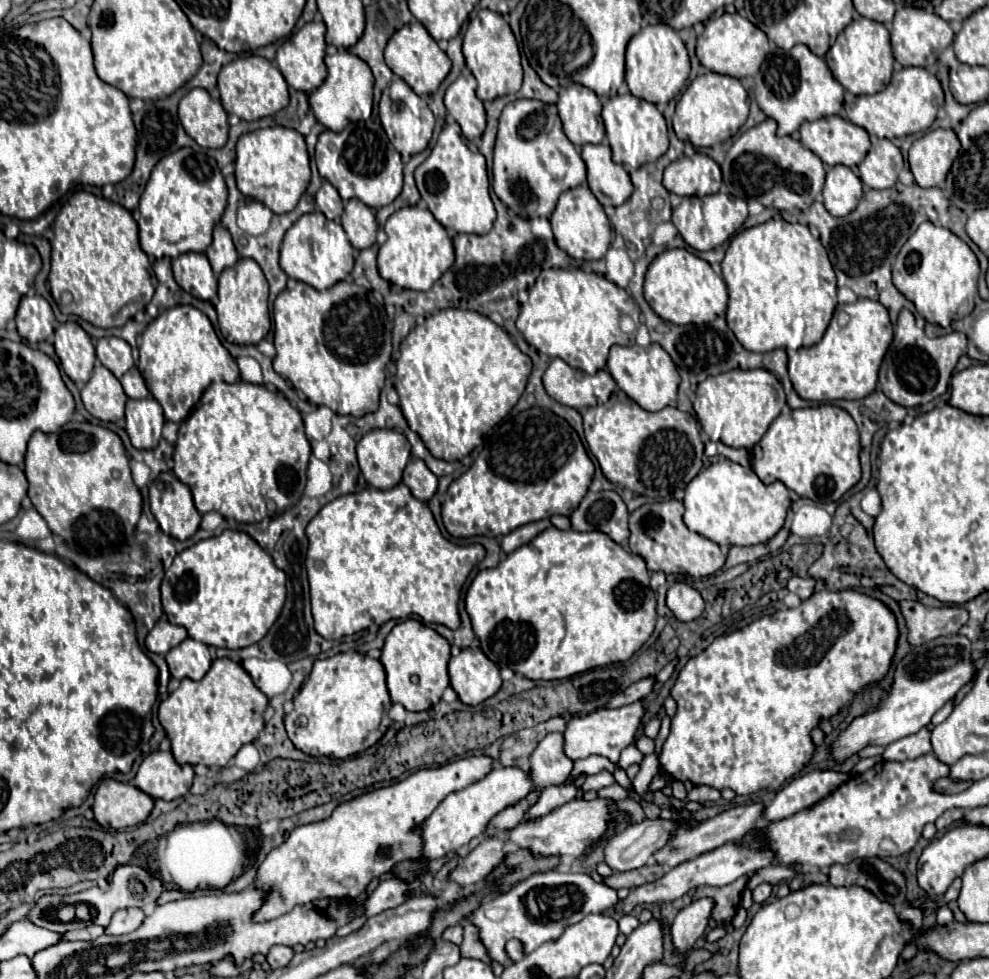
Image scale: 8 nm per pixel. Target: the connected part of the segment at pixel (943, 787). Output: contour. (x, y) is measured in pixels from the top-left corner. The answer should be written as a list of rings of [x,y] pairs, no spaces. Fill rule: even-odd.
[[[950,776],[940,778],[940,780],[936,780],[936,784],[934,784],[934,788],[936,788],[938,792],[942,792],[942,794],[958,794],[958,792],[966,790],[968,786],[972,786],[972,780],[952,780]]]

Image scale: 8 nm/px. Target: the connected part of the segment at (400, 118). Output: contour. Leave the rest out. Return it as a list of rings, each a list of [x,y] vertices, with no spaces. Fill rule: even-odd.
[[[394,78],[388,84],[382,92],[378,112],[380,112],[380,120],[382,120],[388,140],[402,154],[404,160],[408,160],[412,154],[422,152],[428,146],[435,126],[435,116],[430,112],[428,104],[404,80]]]

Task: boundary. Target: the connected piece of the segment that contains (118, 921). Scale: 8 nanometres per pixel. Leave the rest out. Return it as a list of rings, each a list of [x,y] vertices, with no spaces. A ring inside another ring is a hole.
[[[126,908],[116,912],[116,916],[112,916],[112,924],[108,924],[106,932],[112,936],[120,936],[120,934],[130,934],[134,930],[138,930],[144,922],[144,912],[140,908]]]

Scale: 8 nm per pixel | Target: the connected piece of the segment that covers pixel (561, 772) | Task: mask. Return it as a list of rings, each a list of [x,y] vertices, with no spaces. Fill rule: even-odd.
[[[548,734],[530,756],[532,780],[538,788],[562,784],[572,770],[572,760],[564,752],[564,736]]]

